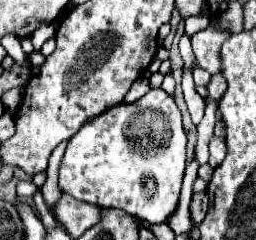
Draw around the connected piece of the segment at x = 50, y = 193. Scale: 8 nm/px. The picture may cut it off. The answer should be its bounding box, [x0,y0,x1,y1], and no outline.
[41,140,69,212]

